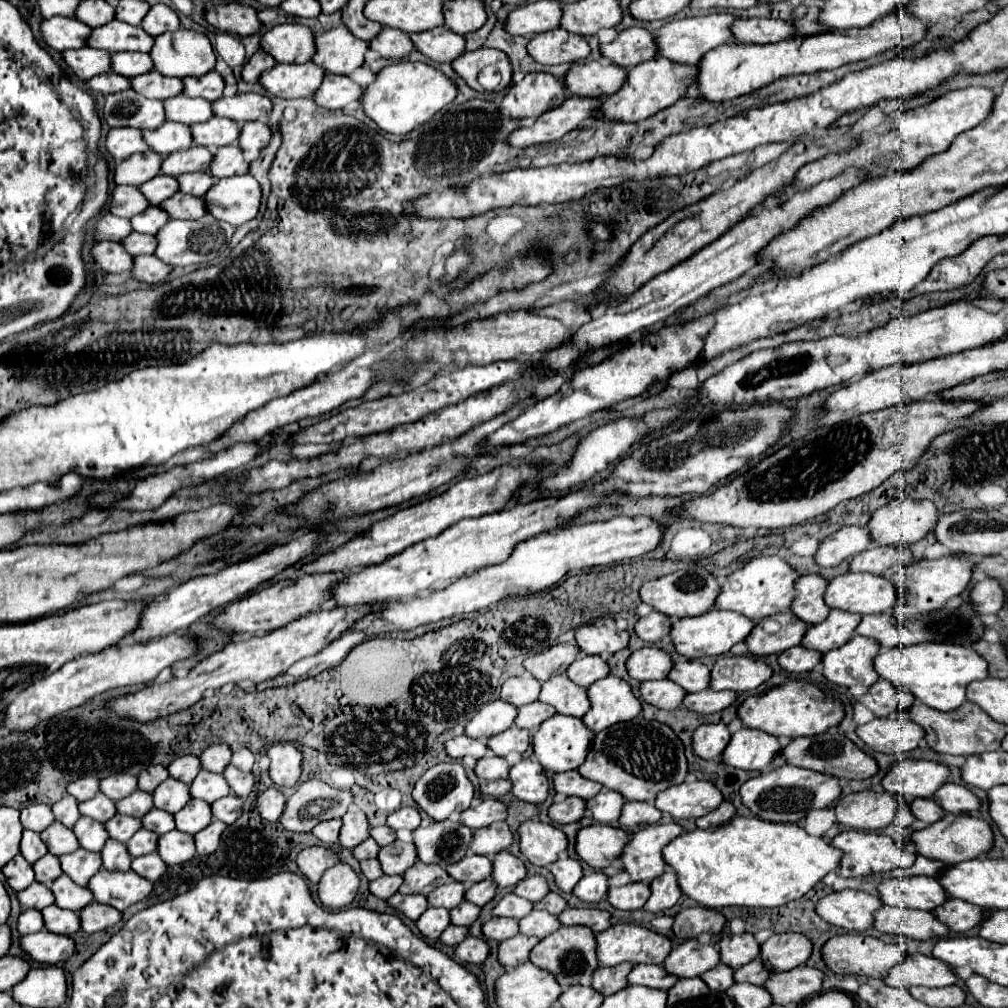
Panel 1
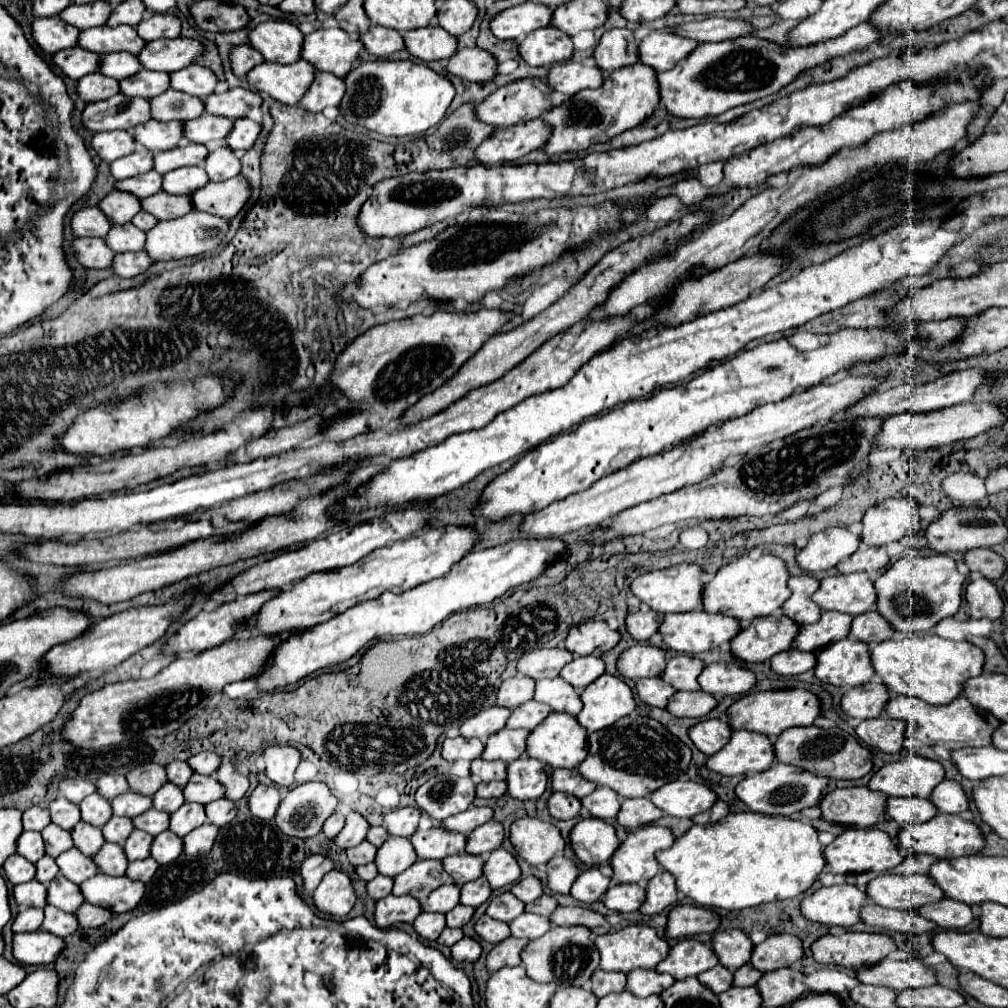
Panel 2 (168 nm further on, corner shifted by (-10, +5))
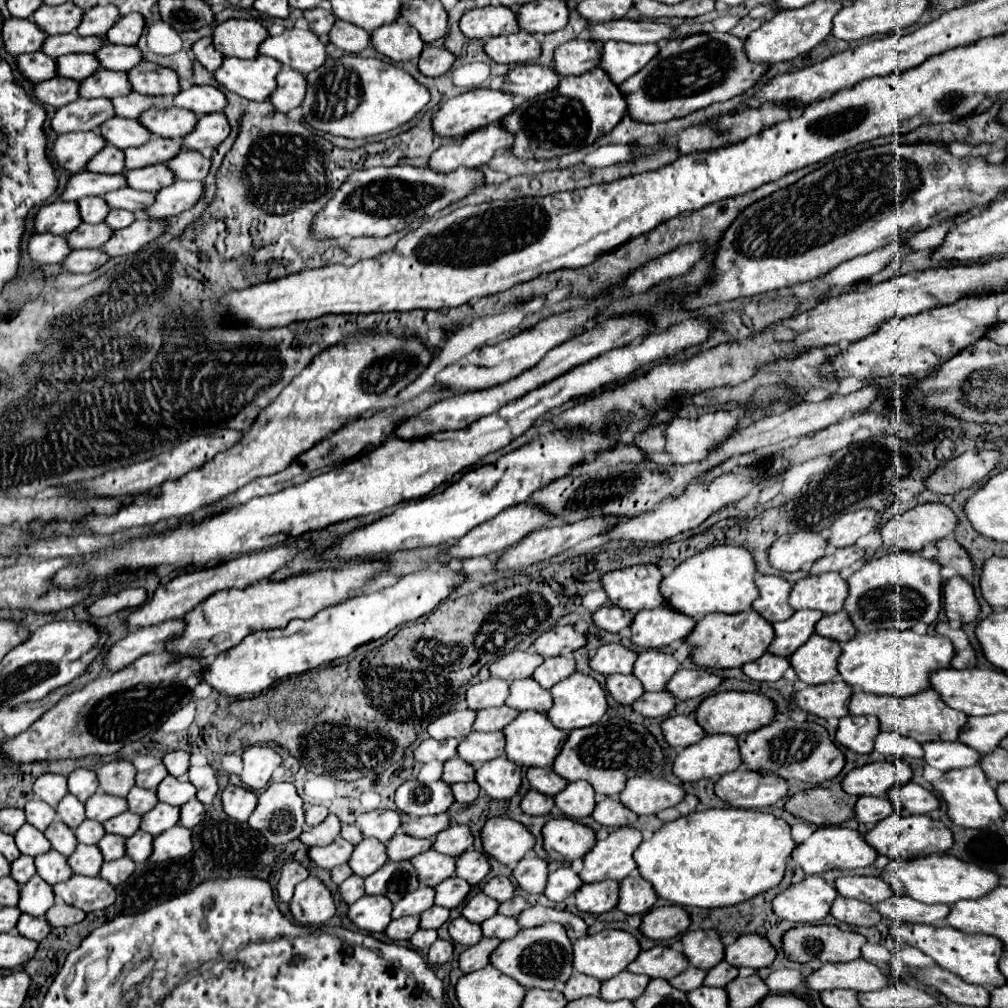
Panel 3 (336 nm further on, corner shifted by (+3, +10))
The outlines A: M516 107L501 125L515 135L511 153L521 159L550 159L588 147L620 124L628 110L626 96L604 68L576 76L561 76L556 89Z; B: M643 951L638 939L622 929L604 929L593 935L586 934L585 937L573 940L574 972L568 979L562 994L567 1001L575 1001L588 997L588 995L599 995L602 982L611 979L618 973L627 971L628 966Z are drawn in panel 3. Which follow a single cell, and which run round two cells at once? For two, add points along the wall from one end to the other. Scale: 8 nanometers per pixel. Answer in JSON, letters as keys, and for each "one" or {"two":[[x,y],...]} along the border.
{"A":"one","B":{"two":[[575,970],[595,976],[601,982]]}}

